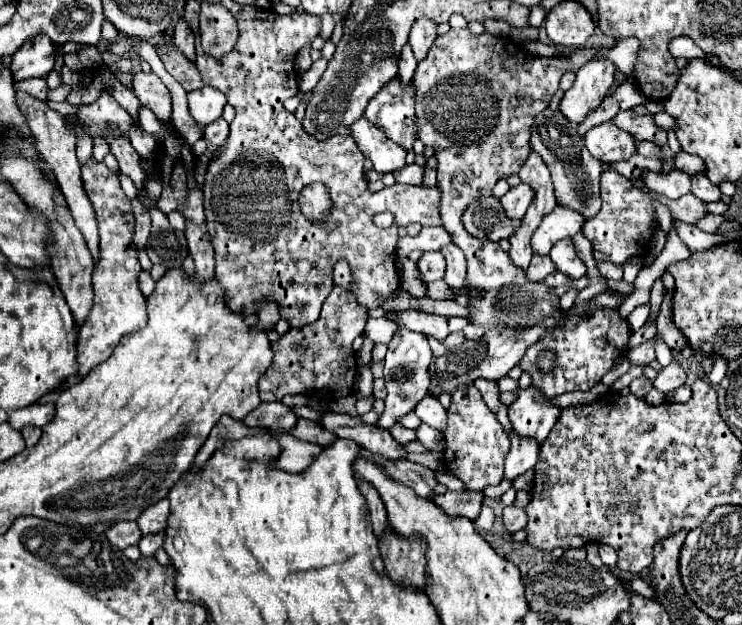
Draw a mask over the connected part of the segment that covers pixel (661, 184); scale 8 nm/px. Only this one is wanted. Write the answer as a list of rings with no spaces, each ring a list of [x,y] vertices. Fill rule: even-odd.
[[[673,169],[669,173],[647,171],[647,173],[641,175],[641,179],[649,189],[653,189],[653,191],[669,197],[669,199],[679,199],[679,197],[683,197],[685,193],[691,191],[689,175],[679,171],[679,169]]]

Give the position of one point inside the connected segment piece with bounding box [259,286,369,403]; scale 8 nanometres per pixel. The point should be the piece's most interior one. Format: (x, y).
(314, 360)

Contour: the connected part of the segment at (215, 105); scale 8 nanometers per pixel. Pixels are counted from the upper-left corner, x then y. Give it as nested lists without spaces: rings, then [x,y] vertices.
[[[203,85],[197,91],[191,91],[187,97],[189,97],[189,111],[201,127],[219,119],[223,113],[223,107],[227,103],[225,95],[209,85]]]

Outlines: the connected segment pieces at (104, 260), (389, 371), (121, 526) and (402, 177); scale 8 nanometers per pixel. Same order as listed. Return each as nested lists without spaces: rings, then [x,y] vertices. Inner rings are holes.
[[[93,157],[81,165],[83,189],[93,203],[97,227],[99,227],[99,259],[93,263],[93,307],[79,331],[77,365],[79,379],[103,363],[119,339],[131,331],[139,331],[147,323],[145,297],[139,289],[139,273],[143,271],[137,259],[137,247],[133,245],[135,217],[131,211],[131,199],[119,185],[119,173],[111,171],[105,163],[97,163]]]
[[[397,323],[397,331],[387,345],[387,355],[383,359],[383,379],[387,387],[387,397],[385,397],[385,413],[379,419],[379,427],[391,427],[399,417],[405,413],[413,411],[415,403],[423,399],[423,395],[429,393],[429,363],[431,363],[431,349],[427,337],[422,333],[412,331]],[[403,341],[403,343],[401,343]]]
[[[119,521],[111,529],[107,529],[105,535],[119,549],[125,549],[129,545],[137,545],[137,541],[141,539],[141,531],[139,531],[139,527],[137,527],[135,521]]]
[[[413,163],[413,165],[407,165],[407,167],[399,169],[399,171],[395,171],[393,175],[395,175],[395,179],[397,179],[399,183],[419,185],[421,179],[423,179],[423,169],[421,169],[417,163]]]

